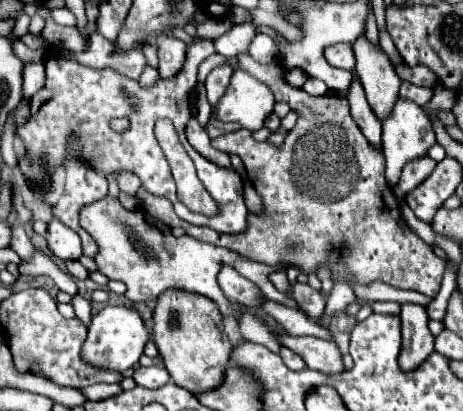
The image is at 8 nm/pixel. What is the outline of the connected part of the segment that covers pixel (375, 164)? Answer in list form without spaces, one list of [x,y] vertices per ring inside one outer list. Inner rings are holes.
[[[242,55],[238,57],[238,65],[262,83],[266,81],[276,101],[286,101],[300,113],[296,127],[286,135],[280,149],[266,141],[254,141],[248,129],[212,139],[216,149],[240,155],[248,179],[262,197],[262,213],[248,213],[246,231],[226,235],[182,221],[168,199],[152,197],[140,189],[138,201],[144,211],[168,223],[168,227],[182,227],[190,237],[228,247],[258,263],[282,265],[284,269],[298,267],[300,273],[306,275],[326,265],[332,281],[348,281],[348,277],[360,285],[382,281],[396,289],[414,289],[436,297],[446,259],[438,257],[402,219],[400,203],[392,197],[392,189],[384,177],[384,155],[370,147],[356,127],[348,99],[340,95],[310,97],[302,89],[282,81],[276,63],[260,65],[252,57]]]

